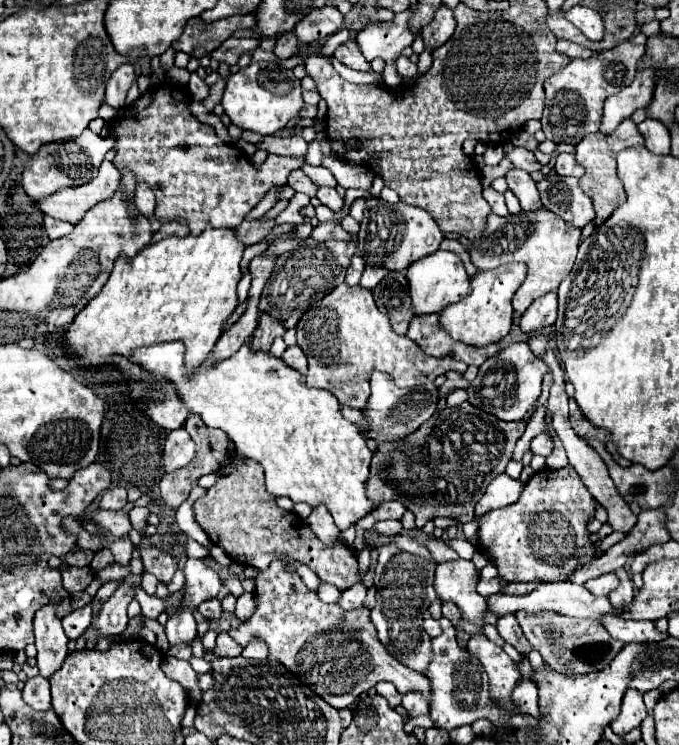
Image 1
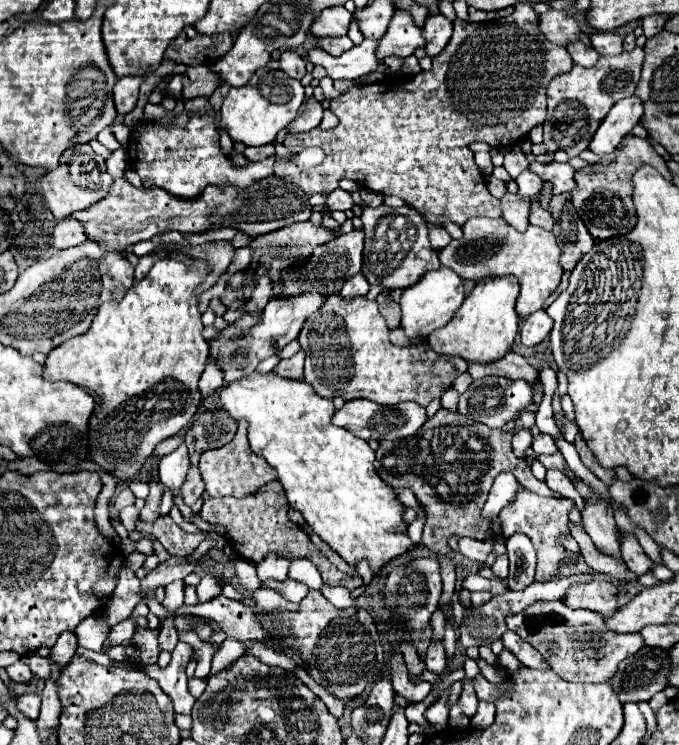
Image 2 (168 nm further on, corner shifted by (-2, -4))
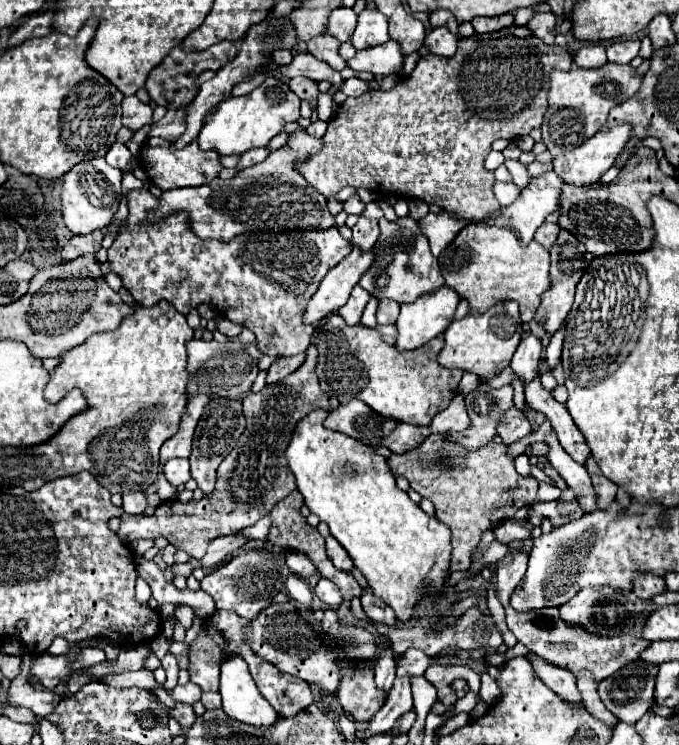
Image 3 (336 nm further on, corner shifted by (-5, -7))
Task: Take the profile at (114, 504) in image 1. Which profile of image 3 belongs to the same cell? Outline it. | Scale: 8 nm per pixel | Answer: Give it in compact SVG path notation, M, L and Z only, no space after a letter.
M128 493L128 495L124 495L122 509L128 515L142 515L144 509L146 509L146 495L144 493Z

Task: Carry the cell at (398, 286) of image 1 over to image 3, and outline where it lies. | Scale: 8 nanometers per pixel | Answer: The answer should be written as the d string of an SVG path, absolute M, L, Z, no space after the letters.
M378 299L378 311L376 311L376 317L378 317L378 323L380 323L380 325L396 323L398 311L400 311L400 305L394 303L392 299Z

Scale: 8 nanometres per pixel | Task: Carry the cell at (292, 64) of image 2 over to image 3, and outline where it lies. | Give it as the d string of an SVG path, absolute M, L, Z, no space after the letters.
M294 77L288 81L288 87L292 93L296 93L302 101L308 101L312 111L316 109L316 97L318 97L318 85L312 81L312 79L306 79L306 77Z

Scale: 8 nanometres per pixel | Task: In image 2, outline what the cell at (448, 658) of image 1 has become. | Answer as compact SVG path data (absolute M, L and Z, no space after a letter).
M463 678L463 692L461 692L461 698L459 698L459 708L465 716L473 716L477 712L477 706L479 706L479 698L475 694L475 688L473 688L473 680L471 678Z

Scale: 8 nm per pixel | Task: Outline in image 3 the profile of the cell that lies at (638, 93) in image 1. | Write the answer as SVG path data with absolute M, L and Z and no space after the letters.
M614 127L614 131L600 131L580 147L554 155L554 173L570 185L586 187L600 183L606 169L612 167L616 155L630 139L630 127Z

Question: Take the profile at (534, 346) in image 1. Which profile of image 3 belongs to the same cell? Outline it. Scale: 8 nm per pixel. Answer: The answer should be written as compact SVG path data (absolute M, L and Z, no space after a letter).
M526 404L523 413L525 417L530 421L532 426L532 431L537 430L540 427L540 425L546 420L544 414L531 409L528 404Z

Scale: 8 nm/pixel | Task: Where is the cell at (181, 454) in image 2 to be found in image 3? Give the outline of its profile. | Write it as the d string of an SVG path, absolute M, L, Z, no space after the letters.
M168 459L162 467L162 473L174 487L184 485L190 479L190 463L188 459Z

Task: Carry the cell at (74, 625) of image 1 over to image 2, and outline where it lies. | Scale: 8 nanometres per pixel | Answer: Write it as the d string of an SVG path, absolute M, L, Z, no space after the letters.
M63 632L57 640L57 644L51 648L51 654L55 654L55 660L59 660L59 664L67 664L67 660L71 660L71 656L75 656L75 648L77 648L77 636L75 632Z

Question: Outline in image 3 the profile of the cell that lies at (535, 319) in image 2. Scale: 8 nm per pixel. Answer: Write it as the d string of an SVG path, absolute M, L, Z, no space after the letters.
M528 335L520 341L514 357L512 357L512 363L510 363L510 369L514 371L514 375L518 375L524 383L530 383L538 377L538 361L540 361L540 351L542 351L542 345L540 345L540 339L536 339L534 335Z

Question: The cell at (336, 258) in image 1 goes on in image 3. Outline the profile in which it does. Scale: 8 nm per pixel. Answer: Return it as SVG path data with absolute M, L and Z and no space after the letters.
M360 217L358 223L352 227L352 231L354 231L352 243L358 245L358 247L362 247L362 251L372 249L372 245L376 243L376 239L380 235L378 221L376 219L368 219L368 217Z

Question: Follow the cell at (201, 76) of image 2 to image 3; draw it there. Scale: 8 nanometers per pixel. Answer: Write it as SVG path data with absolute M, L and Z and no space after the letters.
M186 107L184 109L170 109L164 119L160 119L158 123L154 123L148 131L148 137L162 137L162 139L174 139L178 137L182 131L184 131L184 113L186 113Z

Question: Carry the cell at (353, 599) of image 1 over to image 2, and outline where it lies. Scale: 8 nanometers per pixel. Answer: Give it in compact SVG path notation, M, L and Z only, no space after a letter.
M323 586L321 594L335 606L335 608L351 608L357 604L357 598L351 596L351 592L343 586Z

